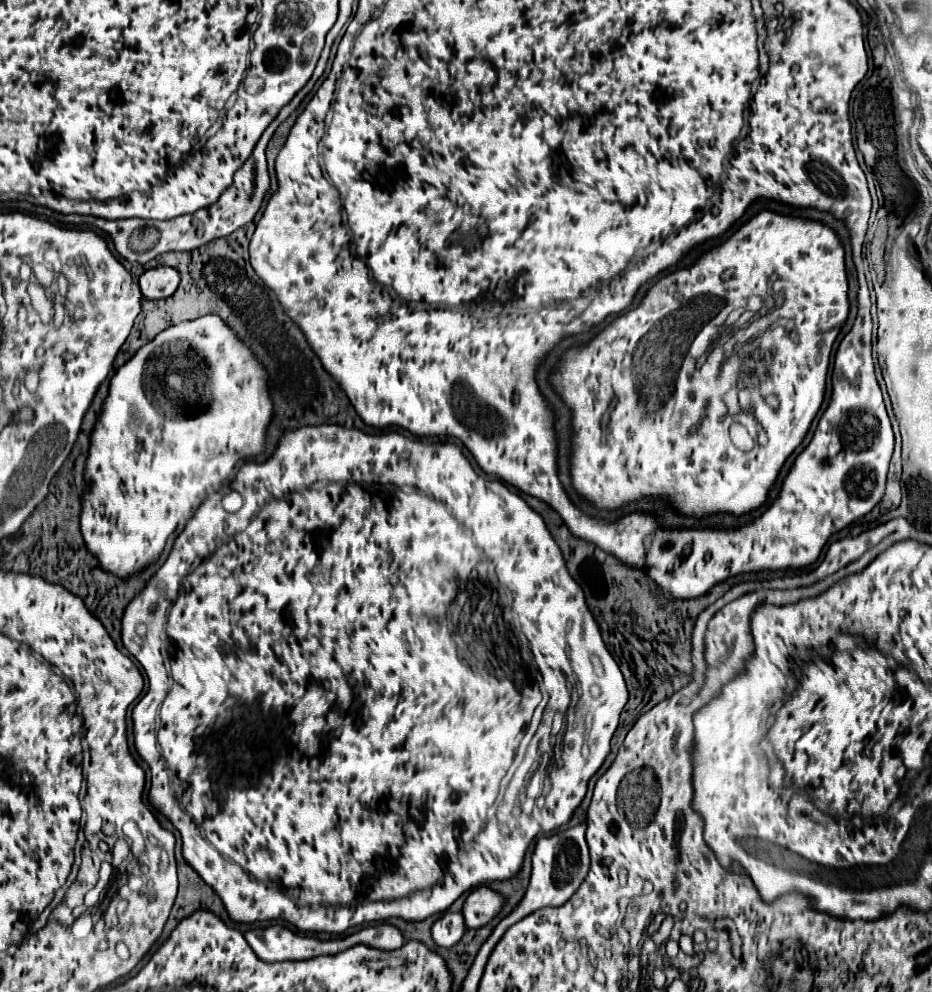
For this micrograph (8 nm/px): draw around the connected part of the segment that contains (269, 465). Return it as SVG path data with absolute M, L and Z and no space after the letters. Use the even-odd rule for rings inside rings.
M324 423L322 425L316 425L316 427L300 427L300 429L294 429L294 431L284 431L284 435L280 437L280 443L276 447L276 451L264 461L264 463L254 463L254 461L248 461L234 477L234 481L224 489L224 493L230 493L230 491L238 491L244 499L244 505L240 511L236 513L228 513L224 507L200 507L194 517L186 523L186 529L178 535L178 539L174 541L174 547L168 555L168 559L164 561L164 565L148 579L148 583L144 585L144 589L136 595L136 599L132 599L128 603L128 607L124 609L124 617L122 617L122 643L124 647L138 659L138 663L144 667L146 675L148 675L148 681L150 681L150 687L148 687L148 693L138 701L138 705L134 707L132 711L132 721L134 721L134 747L136 751L142 755L142 759L150 765L152 769L152 787L150 787L150 793L148 793L148 801L152 803L152 807L162 813L172 825L174 829L180 833L182 837L182 855L186 859L186 863L198 873L198 877L210 885L214 889L214 893L222 899L228 915L232 921L236 923L264 923L264 921L274 921L274 919L282 919L282 921L288 921L290 925L294 925L298 931L310 931L310 933L330 933L330 935L340 935L340 933L346 933L348 929L352 927L360 927L360 925L368 925L368 923L384 923L392 917L398 917L398 919L404 919L404 921L422 921L434 913L442 913L446 911L464 891L470 891L474 889L472 885L486 885L486 883L492 883L492 881L506 881L506 879L512 879L520 867L522 867L522 861L524 861L524 853L528 849L528 845L532 843L532 839L536 835L540 835L540 831L548 833L548 831L554 831L558 829L560 825L568 823L572 813L576 811L576 807L582 803L584 795L586 795L586 785L590 781L590 777L602 767L604 759L608 757L610 753L610 739L618 727L618 719L620 719L620 713L624 709L624 705L628 703L628 689L626 689L626 683L624 683L624 677L622 677L622 671L618 667L618 663L614 661L614 657L610 655L610 651L606 649L604 641L602 641L602 635L600 635L600 629L598 629L598 623L594 621L588 605L586 605L586 597L584 597L584 591L580 589L580 585L576 581L572 581L568 569L566 569L566 563L564 563L564 557L562 557L562 551L560 547L554 543L552 535L548 533L542 517L532 509L528 507L528 503L512 493L502 481L494 479L494 477L482 477L478 475L470 461L462 455L460 447L454 445L454 443L426 443L426 441L418 441L418 439L410 439L410 437L404 437L398 432L388 432L379 435L368 434L360 431L360 429L346 429L346 427L340 427L340 425L331 425L330 423ZM136 625L146 625L146 637L140 639L136 635ZM516 625L522 627L522 643L520 643L520 631L516 629ZM160 635L168 637L168 647L166 647L166 653L168 653L168 659L170 659L170 677L168 673L164 673L164 659L160 655ZM538 669L540 669L540 675L544 679L544 685L546 685L546 691L548 693L568 693L568 705L564 705L564 713L560 713L558 721L560 723L560 729L562 729L562 741L560 741L560 753L556 757L556 765L550 769L550 779L552 779L552 791L548 793L548 799L542 807L542 811L536 807L530 815L522 813L520 815L514 815L510 809L502 809L498 807L496 815L490 815L492 811L492 805L498 797L498 789L500 789L500 781L502 777L506 775L506 771L510 769L512 761L514 761L514 755L518 751L518 745L526 733L526 727L532 719L532 713L534 709L538 707L542 695L540 695L540 689L538 689ZM156 709L160 711L158 717L160 717L160 727L156 729ZM172 793L174 793L174 799L178 801L180 805L180 813L172 813Z

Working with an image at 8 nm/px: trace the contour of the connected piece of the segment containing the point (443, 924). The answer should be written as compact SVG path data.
M444 913L432 925L432 939L438 947L452 947L460 941L464 931L464 919L460 917L460 913Z

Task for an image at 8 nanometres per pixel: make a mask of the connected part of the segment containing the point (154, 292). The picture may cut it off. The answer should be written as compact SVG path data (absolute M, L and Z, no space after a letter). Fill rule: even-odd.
M154 267L140 277L140 291L146 299L170 297L180 283L180 275L172 267Z

